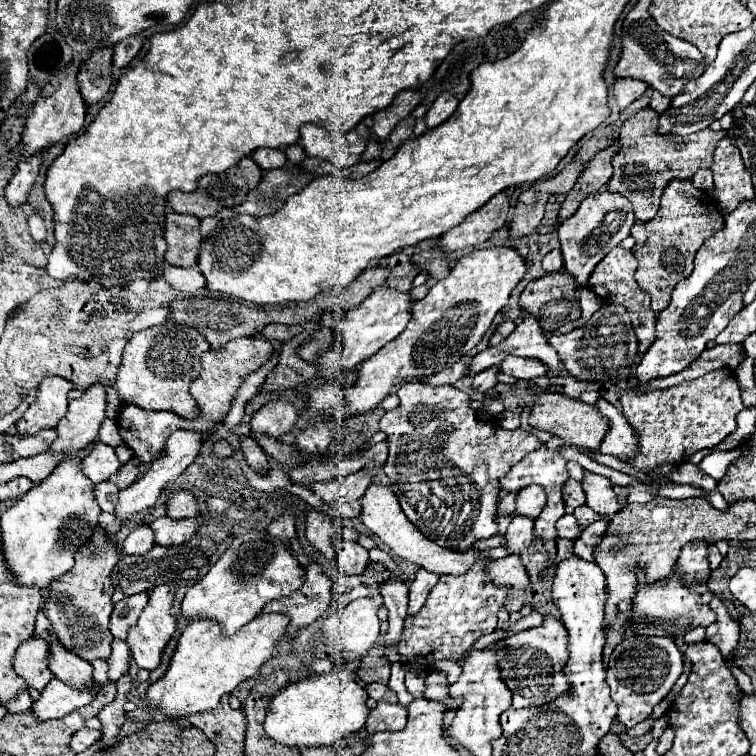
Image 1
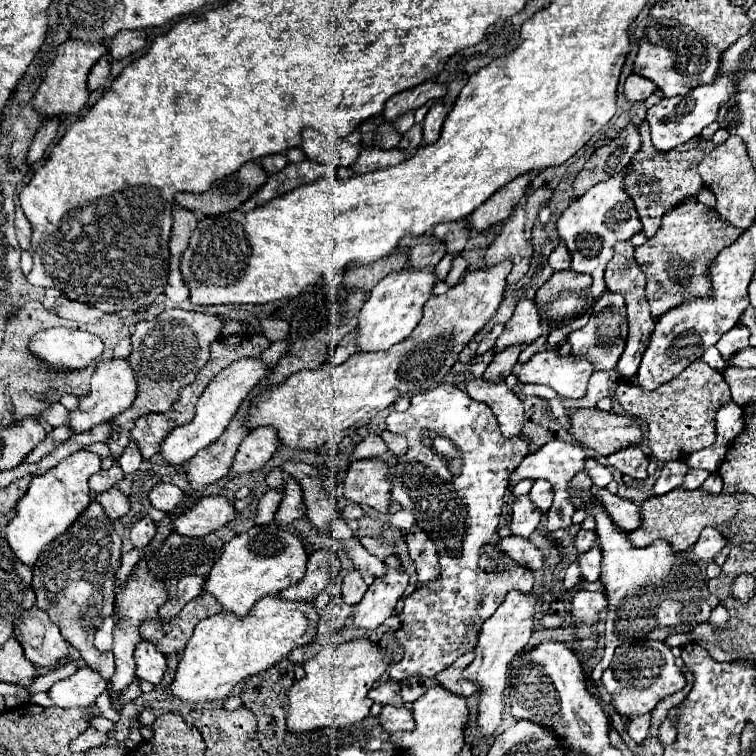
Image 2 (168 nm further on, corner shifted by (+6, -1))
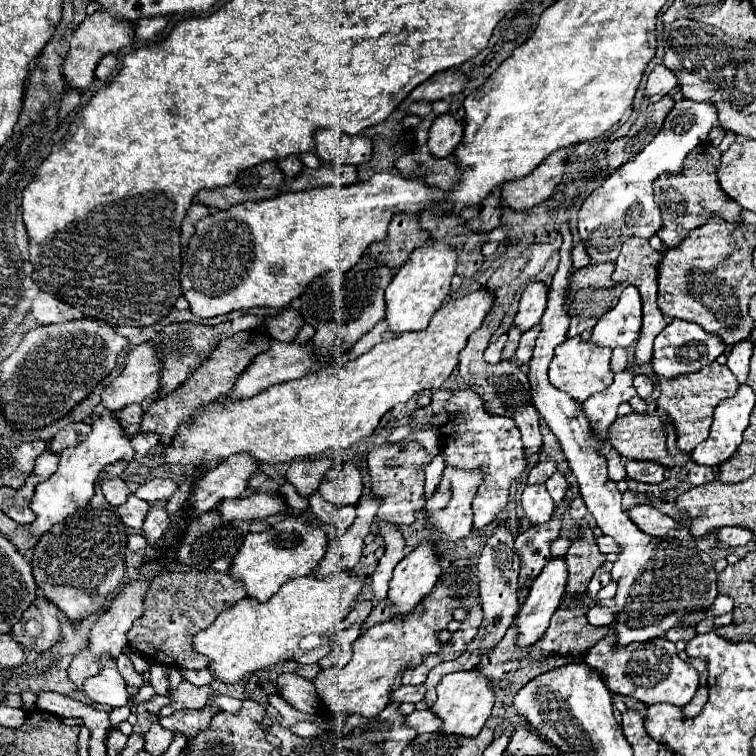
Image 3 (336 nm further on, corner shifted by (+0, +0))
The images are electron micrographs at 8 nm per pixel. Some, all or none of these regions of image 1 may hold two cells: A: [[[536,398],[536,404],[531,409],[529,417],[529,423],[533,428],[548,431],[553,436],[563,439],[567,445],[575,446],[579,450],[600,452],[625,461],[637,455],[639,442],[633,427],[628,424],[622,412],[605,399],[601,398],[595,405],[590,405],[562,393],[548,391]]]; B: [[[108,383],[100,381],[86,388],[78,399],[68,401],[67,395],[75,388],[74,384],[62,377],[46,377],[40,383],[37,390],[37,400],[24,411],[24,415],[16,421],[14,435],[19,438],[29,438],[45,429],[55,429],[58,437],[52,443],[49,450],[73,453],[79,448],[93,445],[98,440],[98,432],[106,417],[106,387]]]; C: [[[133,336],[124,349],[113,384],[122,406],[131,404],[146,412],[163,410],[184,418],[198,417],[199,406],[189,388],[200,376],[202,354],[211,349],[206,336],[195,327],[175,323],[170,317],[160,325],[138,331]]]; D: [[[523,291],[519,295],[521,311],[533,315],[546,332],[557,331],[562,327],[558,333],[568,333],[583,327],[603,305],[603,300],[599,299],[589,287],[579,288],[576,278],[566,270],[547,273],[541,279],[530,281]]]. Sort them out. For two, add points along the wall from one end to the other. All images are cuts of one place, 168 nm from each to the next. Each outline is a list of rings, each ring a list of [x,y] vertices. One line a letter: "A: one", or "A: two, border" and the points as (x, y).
A: two, border (594, 406), (609, 421), (609, 429), (600, 443), (599, 451)
B: two, border (69, 401), (65, 413), (59, 419), (55, 428)
C: one
D: two, border (579, 288), (576, 296), (580, 316), (573, 321), (567, 321), (562, 327)

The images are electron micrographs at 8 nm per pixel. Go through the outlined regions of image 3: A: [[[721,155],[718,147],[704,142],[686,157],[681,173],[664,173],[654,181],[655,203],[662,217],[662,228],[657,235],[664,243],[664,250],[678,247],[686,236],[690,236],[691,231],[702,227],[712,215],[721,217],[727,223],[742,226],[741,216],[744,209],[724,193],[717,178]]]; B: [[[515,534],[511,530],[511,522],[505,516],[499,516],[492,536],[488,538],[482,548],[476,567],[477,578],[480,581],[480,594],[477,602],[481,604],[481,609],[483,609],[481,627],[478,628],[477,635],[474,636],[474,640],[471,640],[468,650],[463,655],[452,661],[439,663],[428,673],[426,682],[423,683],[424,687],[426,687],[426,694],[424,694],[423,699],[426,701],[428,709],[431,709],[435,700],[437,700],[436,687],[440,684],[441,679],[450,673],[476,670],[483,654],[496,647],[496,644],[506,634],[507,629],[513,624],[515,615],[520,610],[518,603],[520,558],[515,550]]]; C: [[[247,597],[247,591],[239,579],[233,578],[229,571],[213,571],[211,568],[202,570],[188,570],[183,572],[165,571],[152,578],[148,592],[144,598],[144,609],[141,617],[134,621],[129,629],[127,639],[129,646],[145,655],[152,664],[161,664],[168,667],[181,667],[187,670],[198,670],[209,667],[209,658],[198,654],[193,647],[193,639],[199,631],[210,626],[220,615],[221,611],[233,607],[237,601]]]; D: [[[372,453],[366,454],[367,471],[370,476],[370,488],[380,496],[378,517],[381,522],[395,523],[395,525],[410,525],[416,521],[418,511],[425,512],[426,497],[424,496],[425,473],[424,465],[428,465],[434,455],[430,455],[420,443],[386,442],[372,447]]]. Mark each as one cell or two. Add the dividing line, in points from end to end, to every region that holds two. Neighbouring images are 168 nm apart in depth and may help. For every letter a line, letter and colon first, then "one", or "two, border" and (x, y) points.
A: one
B: one
C: one
D: one

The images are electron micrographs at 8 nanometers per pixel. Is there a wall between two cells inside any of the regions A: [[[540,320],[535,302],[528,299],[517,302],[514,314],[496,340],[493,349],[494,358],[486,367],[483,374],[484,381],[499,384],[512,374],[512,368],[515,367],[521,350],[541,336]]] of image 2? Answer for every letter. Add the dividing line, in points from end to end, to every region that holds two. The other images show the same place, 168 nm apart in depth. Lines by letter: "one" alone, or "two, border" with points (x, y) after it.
A: two, border (521, 349), (518, 346), (509, 346), (494, 355)

